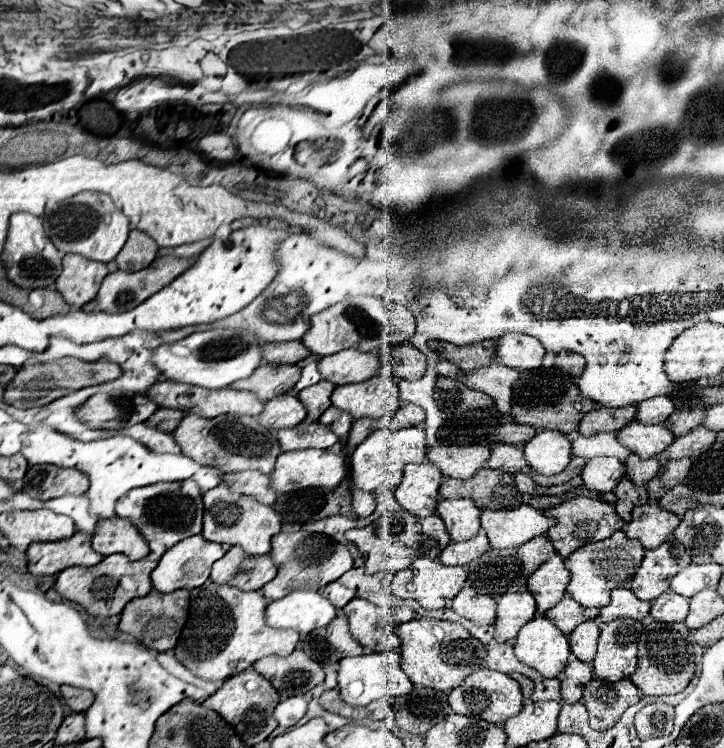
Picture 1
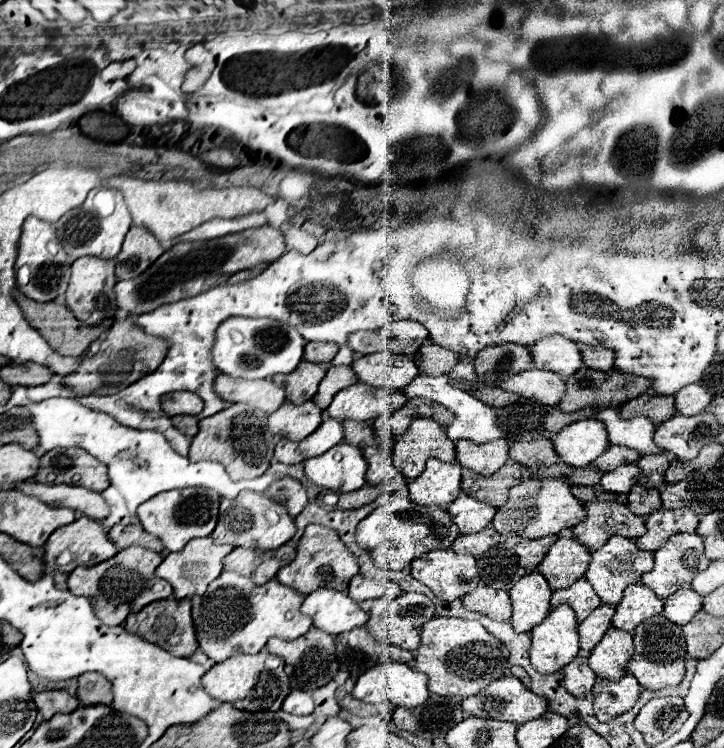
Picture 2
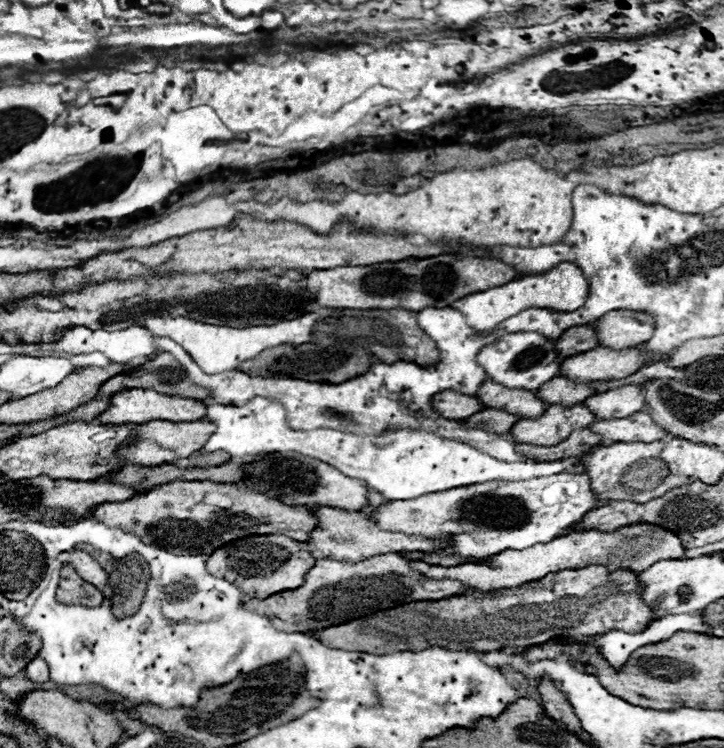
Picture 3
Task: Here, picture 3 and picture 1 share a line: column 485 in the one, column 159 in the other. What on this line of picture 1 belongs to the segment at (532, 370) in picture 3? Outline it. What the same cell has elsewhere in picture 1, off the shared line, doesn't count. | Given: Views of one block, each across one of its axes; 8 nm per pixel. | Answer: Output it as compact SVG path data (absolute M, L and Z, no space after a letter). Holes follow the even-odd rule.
M222 328L222 330L208 330L208 332L194 332L180 342L164 344L154 350L152 362L156 368L162 370L166 380L202 386L210 390L226 388L236 380L250 378L252 372L262 366L262 340L248 330L236 328Z

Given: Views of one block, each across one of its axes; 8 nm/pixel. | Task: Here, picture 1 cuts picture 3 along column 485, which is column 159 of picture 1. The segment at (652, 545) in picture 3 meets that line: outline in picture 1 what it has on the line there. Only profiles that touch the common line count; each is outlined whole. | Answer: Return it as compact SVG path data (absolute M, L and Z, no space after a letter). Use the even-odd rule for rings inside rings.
M202 534L192 536L192 538L184 538L160 558L160 564L152 570L150 580L152 580L154 588L160 590L160 592L174 592L174 590L180 590L180 588L188 588L188 590L198 588L210 576L212 564L216 560L220 560L224 554L226 554L226 550L222 548L222 544L208 542L206 538L202 538Z

